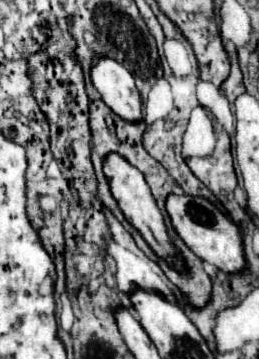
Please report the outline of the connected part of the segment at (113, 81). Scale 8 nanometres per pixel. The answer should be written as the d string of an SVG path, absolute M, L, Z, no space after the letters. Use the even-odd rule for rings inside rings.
M103 57L91 69L91 81L101 93L103 101L127 123L143 121L141 95L135 87L133 75L117 61Z

